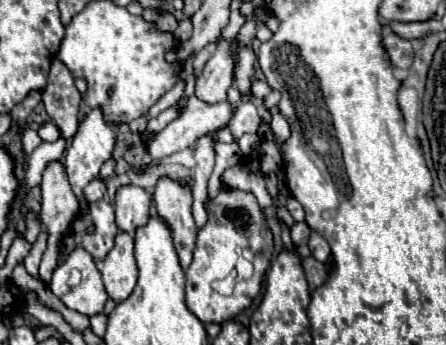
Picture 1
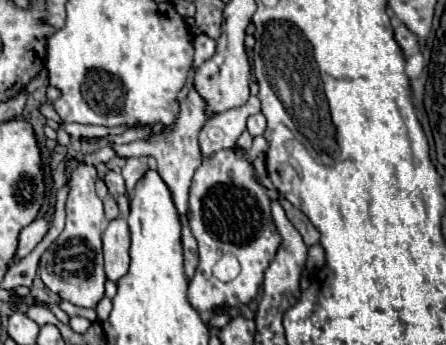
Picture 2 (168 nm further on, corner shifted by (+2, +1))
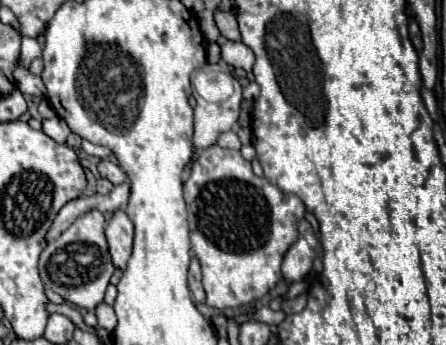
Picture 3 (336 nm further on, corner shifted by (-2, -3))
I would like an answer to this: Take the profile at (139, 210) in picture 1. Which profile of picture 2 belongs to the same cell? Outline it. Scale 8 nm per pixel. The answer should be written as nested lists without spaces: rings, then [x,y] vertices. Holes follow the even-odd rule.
[[[109,170],[109,172],[105,174],[105,184],[107,184],[109,192],[115,196],[115,200],[119,202],[119,206],[127,208],[127,196],[125,196],[125,182],[123,182],[123,176],[117,174],[117,172],[113,172],[113,170]]]

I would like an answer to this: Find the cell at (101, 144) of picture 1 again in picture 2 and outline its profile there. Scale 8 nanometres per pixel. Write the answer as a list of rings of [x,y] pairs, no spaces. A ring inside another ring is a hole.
[[[77,160],[69,162],[67,176],[71,184],[71,192],[67,198],[67,222],[57,240],[43,252],[39,260],[39,276],[45,286],[59,294],[63,300],[83,306],[95,308],[97,302],[105,294],[105,272],[103,272],[103,250],[101,250],[101,230],[105,224],[103,202],[95,194],[95,168],[81,164]]]

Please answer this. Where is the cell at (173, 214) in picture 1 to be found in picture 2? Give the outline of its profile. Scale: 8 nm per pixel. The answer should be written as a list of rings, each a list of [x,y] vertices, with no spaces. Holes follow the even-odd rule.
[[[191,88],[187,98],[181,102],[181,112],[179,112],[179,118],[177,118],[175,126],[171,126],[169,130],[165,130],[163,134],[153,136],[153,138],[145,138],[145,140],[137,140],[137,142],[122,145],[113,144],[113,142],[109,144],[115,150],[117,156],[125,159],[147,156],[153,166],[157,168],[157,172],[161,174],[161,178],[165,180],[165,184],[169,186],[169,190],[173,192],[173,200],[175,200],[175,206],[177,206],[179,214],[181,214],[181,224],[183,224],[185,274],[187,274],[189,280],[195,274],[195,268],[197,268],[197,262],[199,262],[199,254],[197,254],[197,240],[193,238],[193,234],[191,234],[191,230],[187,226],[187,196],[189,196],[191,178],[193,178],[195,170],[199,168],[199,164],[203,160],[197,136],[199,136],[199,130],[205,124],[205,118],[207,118],[207,114],[205,114],[205,100],[195,92],[195,88]]]

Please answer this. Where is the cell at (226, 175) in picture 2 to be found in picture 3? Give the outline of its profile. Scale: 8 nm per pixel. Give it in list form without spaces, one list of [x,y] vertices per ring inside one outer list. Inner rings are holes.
[[[221,146],[205,148],[199,154],[183,184],[183,192],[189,212],[191,248],[199,258],[203,272],[203,288],[207,294],[205,304],[217,310],[253,308],[281,280],[281,260],[299,236],[295,224],[305,214],[303,202],[295,194],[287,194],[269,180],[255,176],[251,162],[247,162],[239,150]]]

